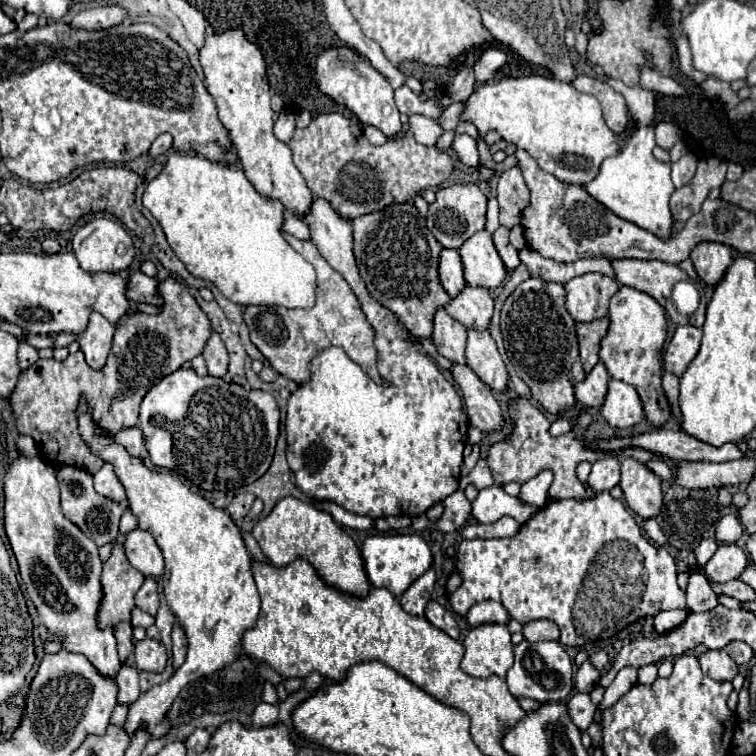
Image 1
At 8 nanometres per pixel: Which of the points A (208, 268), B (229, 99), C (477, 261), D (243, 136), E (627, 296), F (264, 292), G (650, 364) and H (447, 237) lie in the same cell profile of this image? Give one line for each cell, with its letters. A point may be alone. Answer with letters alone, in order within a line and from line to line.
A F
B D
C
E G
H

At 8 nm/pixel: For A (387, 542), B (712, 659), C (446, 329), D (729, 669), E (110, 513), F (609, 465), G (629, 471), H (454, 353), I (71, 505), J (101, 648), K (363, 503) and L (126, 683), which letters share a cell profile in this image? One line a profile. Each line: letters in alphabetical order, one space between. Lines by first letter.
A
B D
C H
E I
F
G
J
K
L

